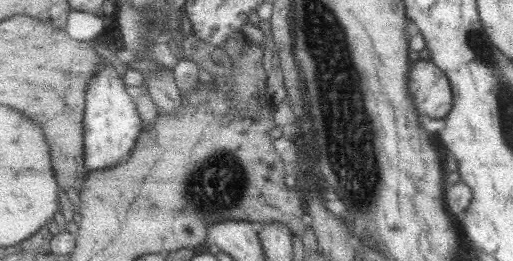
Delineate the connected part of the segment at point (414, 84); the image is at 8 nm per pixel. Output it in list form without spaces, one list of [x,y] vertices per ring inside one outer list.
[[[418,58],[411,62],[407,72],[407,91],[412,96],[412,105],[420,116],[428,116],[428,118],[434,118],[434,120],[443,119],[452,108],[453,101],[448,79],[430,60],[424,61]]]

